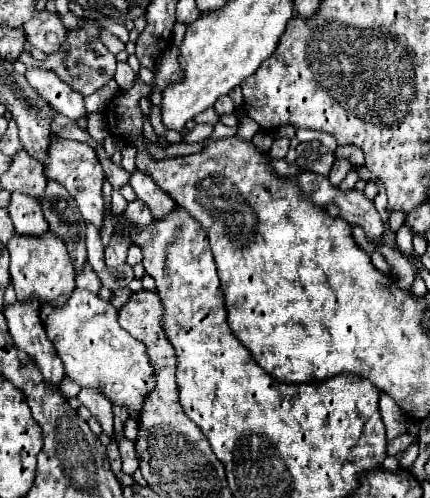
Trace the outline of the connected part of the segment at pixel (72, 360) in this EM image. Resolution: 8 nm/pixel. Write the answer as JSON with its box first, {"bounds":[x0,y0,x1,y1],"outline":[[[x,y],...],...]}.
{"bounds":[40,288,156,418],"outline":[[[76,288],[66,308],[58,308],[58,312],[52,308],[40,308],[40,318],[48,338],[64,362],[66,376],[82,388],[102,392],[112,404],[128,408],[130,416],[138,418],[148,394],[154,392],[156,376],[146,352],[146,344],[120,328],[118,310],[98,294]]]}

